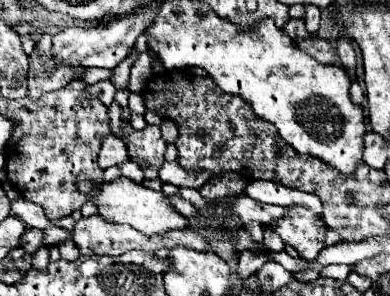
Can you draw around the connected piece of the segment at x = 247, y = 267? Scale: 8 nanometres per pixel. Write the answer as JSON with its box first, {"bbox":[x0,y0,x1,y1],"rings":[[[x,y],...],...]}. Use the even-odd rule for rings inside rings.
{"bbox":[236,252,270,280],"rings":[[[248,252],[240,254],[238,270],[236,270],[238,276],[240,276],[240,280],[246,280],[254,272],[258,272],[264,266],[264,262],[268,262],[268,260],[270,260],[268,254],[248,254]]]}

